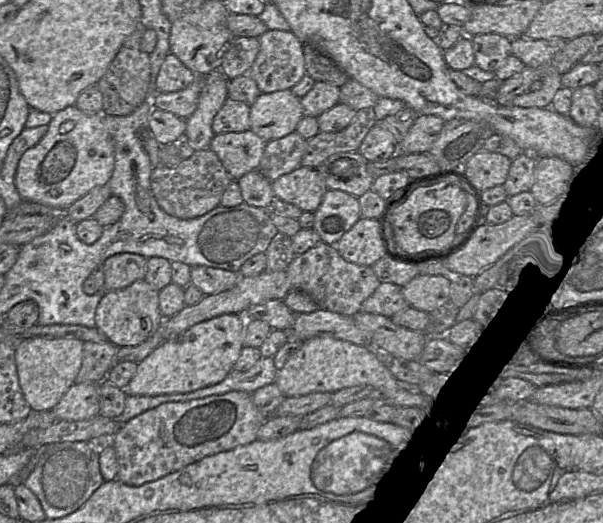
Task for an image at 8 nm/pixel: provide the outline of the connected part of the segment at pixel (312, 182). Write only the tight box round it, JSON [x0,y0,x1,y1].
[271,166,328,212]

